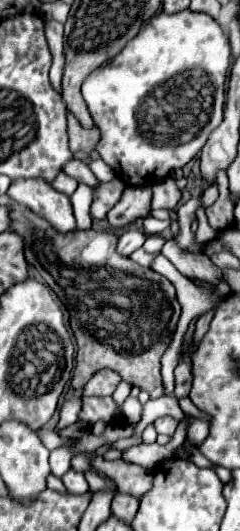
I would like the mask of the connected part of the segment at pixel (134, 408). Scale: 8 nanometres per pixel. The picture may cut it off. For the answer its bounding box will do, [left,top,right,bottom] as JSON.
[121,396,141,424]

